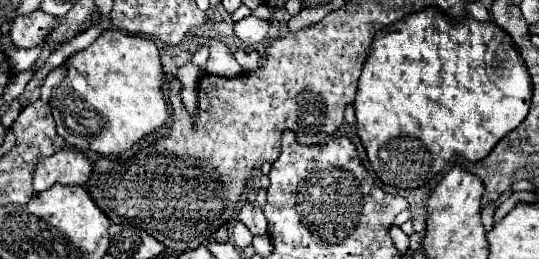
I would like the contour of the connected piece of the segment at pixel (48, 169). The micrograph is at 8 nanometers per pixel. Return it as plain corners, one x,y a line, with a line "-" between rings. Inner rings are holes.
60,149
58,153
44,157
34,171
34,191
46,191
56,183
66,183
66,185
82,185
88,181
92,173
92,163
90,159
74,149

